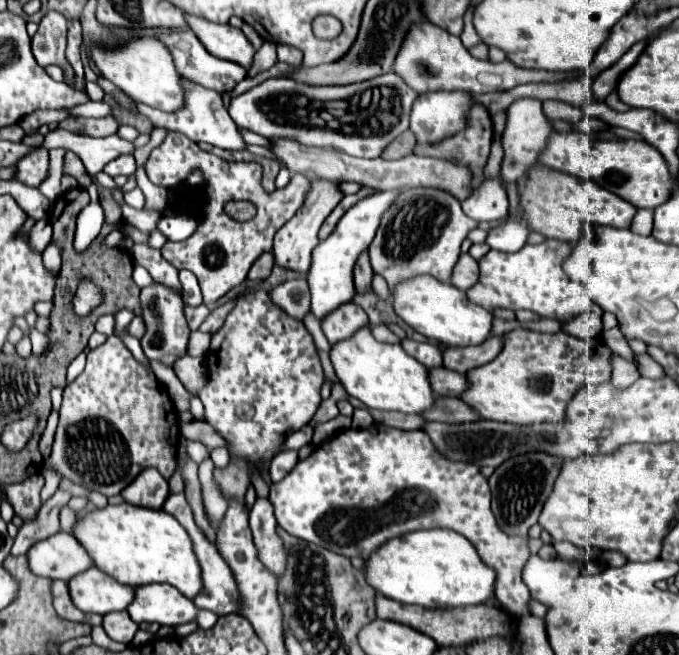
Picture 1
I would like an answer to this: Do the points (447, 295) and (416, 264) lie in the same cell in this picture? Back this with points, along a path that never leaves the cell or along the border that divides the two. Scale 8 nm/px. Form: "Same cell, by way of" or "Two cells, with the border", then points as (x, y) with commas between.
Two cells, with the border (391, 289), (400, 282), (408, 281), (409, 279), (421, 275), (430, 275), (436, 277), (438, 280), (440, 280), (440, 282), (450, 282)

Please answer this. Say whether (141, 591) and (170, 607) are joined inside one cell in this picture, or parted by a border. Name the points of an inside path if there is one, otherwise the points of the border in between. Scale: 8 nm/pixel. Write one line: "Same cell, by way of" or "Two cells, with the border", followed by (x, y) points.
Same cell, by way of (156, 599)

